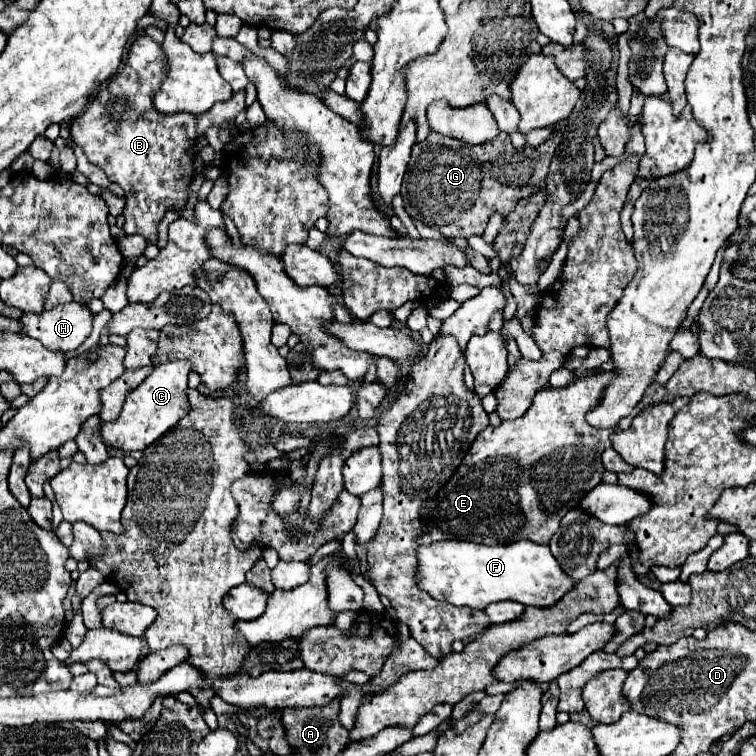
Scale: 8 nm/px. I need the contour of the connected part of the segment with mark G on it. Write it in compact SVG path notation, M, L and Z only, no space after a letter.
M433 131L425 141L413 145L401 189L405 211L425 225L437 225L445 237L481 235L493 211L509 215L519 199L545 189L549 163L559 141L559 133L553 133L539 147L515 149L509 135L501 133L493 143L479 147Z

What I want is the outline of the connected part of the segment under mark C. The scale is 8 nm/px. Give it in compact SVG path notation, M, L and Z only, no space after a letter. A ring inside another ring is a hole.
M189 361L153 365L151 375L127 395L119 419L115 423L101 425L101 435L103 435L105 445L117 447L121 451L143 451L153 441L157 441L165 431L177 425L177 421L183 419L191 411L191 405L187 399L187 375L189 373L191 373Z

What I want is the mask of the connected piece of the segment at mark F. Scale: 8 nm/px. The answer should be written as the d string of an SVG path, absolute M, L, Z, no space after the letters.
M527 539L511 545L439 541L431 545L419 545L417 551L421 589L425 589L433 599L447 601L457 607L467 605L471 609L485 609L489 603L505 599L533 607L551 607L575 587L575 581L567 577L555 557L551 557L551 549Z

